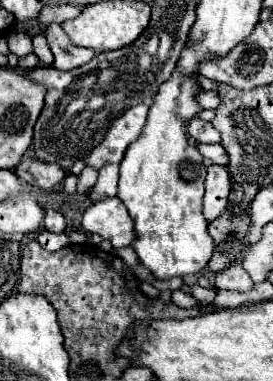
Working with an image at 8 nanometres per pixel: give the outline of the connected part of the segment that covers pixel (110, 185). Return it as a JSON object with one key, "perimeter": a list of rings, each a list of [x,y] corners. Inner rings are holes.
{"perimeter":[[[106,164],[104,168],[100,168],[100,176],[98,176],[92,200],[100,200],[100,198],[116,194],[116,188],[118,188],[118,168],[120,168],[118,164]]]}

